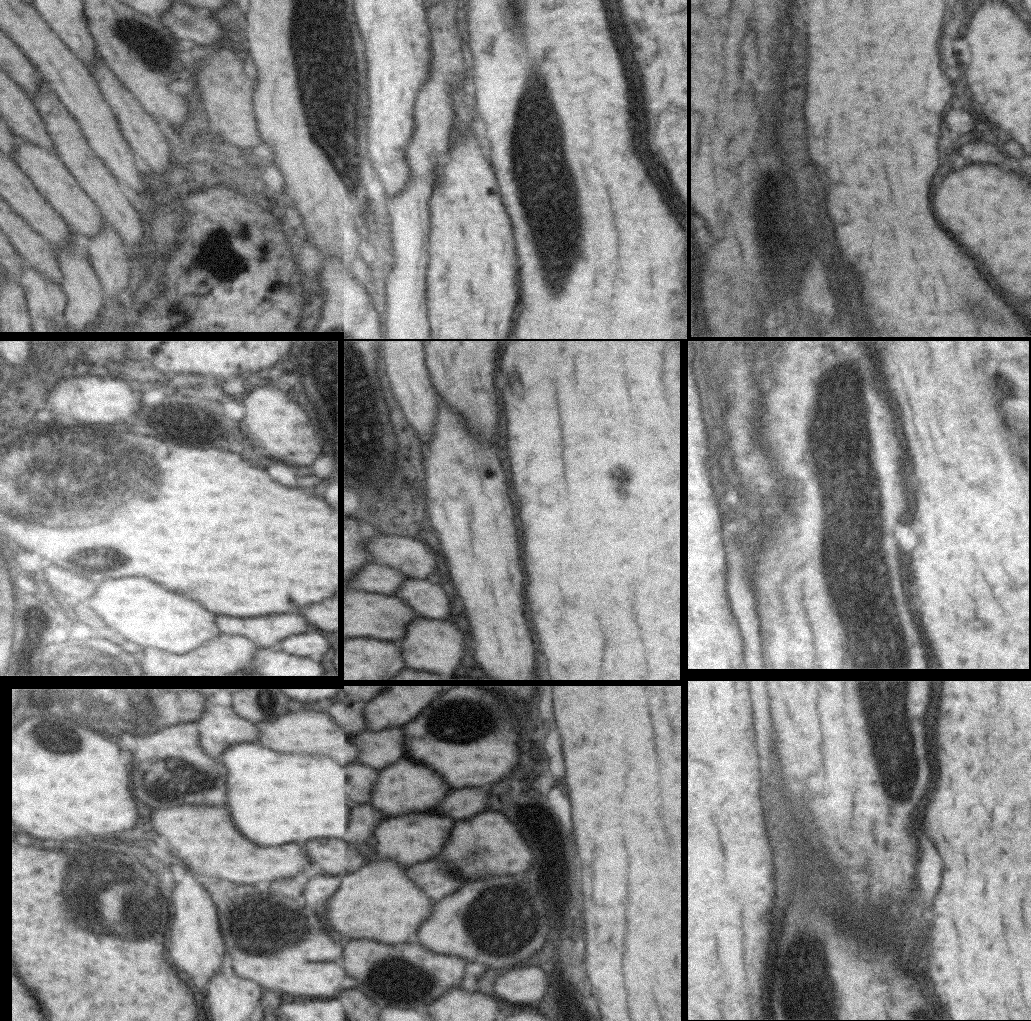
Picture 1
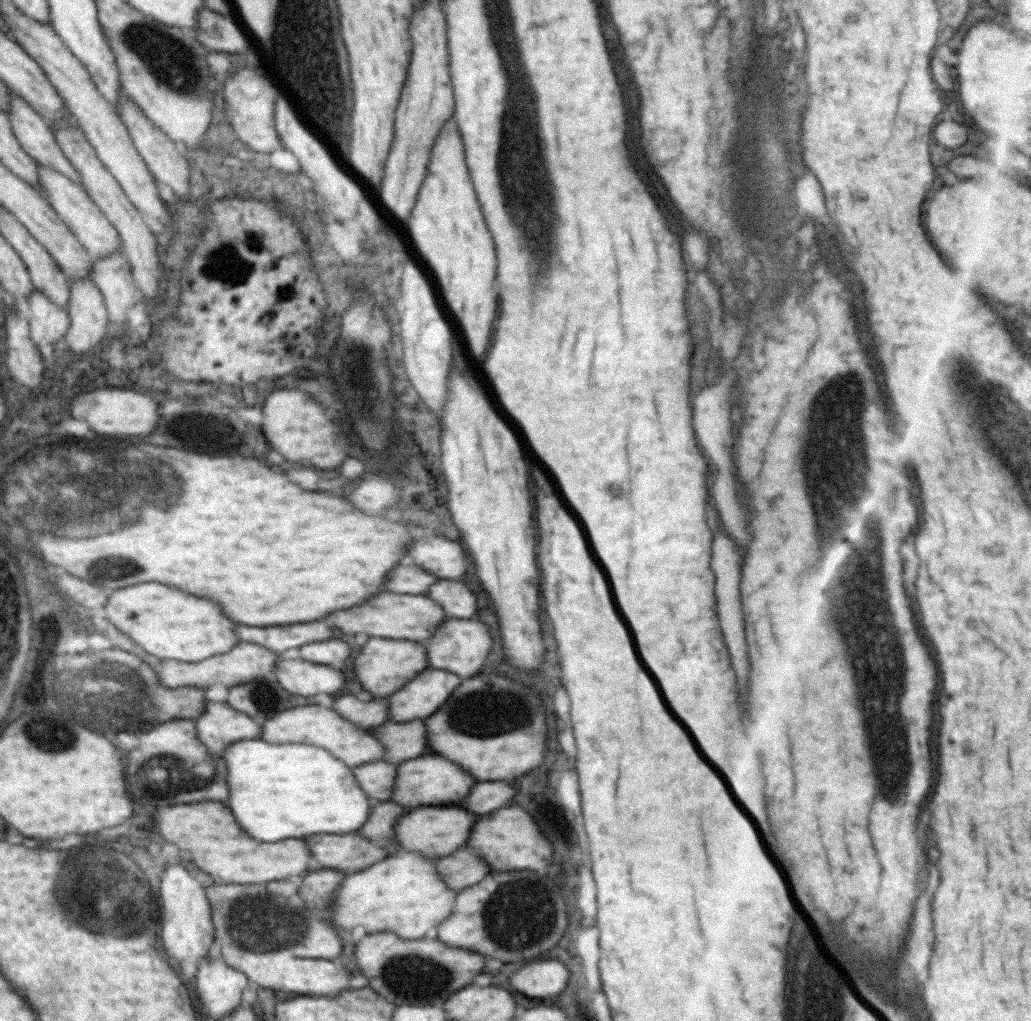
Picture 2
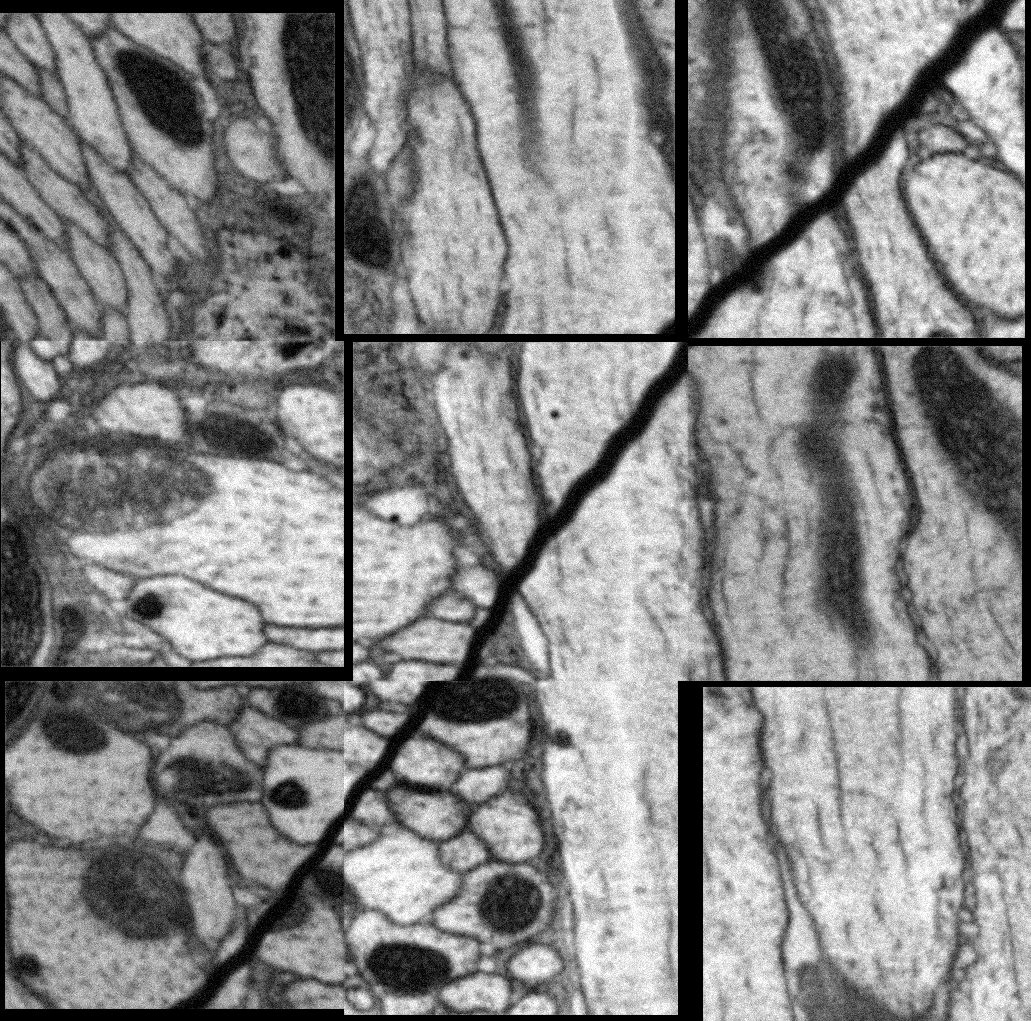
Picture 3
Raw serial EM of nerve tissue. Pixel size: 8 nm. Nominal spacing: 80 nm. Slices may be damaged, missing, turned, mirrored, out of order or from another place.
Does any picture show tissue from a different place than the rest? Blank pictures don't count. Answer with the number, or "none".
none

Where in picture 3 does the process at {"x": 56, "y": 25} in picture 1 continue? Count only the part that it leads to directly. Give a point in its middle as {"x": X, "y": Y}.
{"x": 93, "y": 115}

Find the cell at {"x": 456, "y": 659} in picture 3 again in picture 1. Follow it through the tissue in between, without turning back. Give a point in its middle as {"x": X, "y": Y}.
{"x": 356, "y": 615}

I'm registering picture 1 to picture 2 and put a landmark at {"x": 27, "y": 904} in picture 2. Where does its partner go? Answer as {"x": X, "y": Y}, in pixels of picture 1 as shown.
{"x": 39, "y": 906}

